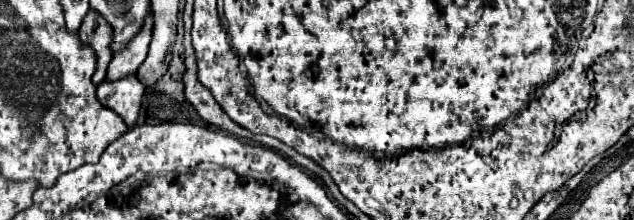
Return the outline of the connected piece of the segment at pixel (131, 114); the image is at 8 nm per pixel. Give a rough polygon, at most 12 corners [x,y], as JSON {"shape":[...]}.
{"shape":[[138,77],[102,81],[96,97],[134,127],[144,85]]}

